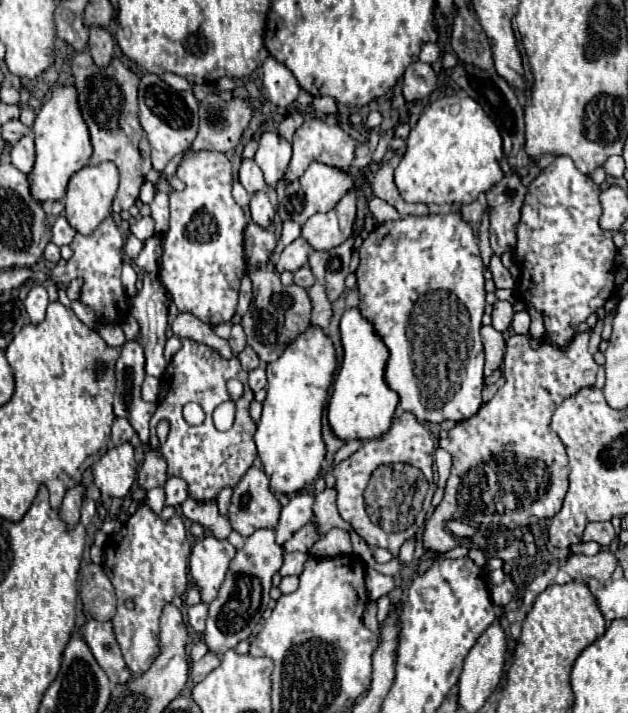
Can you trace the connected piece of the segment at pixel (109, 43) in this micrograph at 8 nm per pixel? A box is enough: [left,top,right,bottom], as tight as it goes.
[89,27,113,67]

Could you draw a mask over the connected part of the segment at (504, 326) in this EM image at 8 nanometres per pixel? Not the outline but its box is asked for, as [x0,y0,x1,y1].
[493,301,513,331]

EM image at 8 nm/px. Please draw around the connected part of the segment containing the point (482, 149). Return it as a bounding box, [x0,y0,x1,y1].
[395,95,503,205]

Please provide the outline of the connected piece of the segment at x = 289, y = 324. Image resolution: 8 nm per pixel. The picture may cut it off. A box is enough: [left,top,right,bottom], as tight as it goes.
[241,269,311,363]

